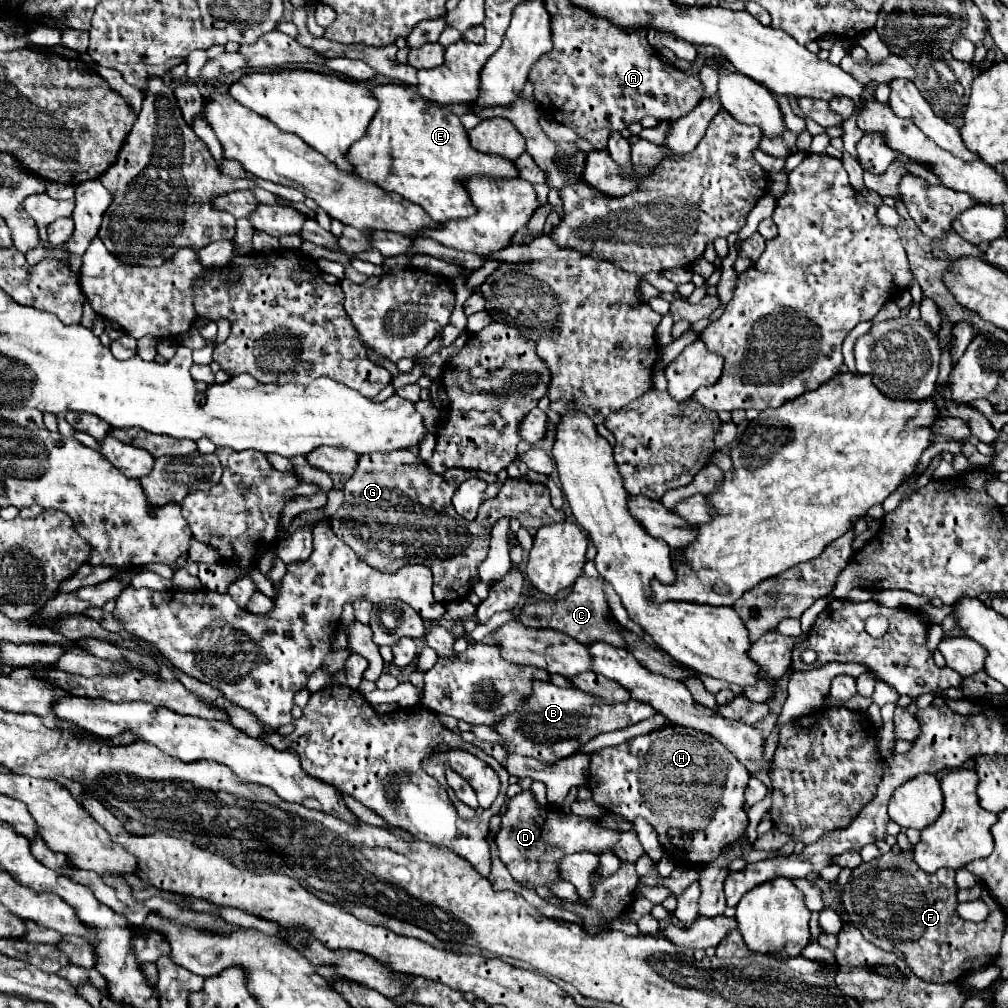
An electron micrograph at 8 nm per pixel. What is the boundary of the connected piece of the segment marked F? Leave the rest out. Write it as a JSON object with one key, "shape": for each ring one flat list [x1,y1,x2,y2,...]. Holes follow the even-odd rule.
{"shape":[[911,852,901,854,883,854,871,862,863,862,851,872,851,880,843,888,841,900,845,904,845,910,851,918,851,924,861,930,865,940,875,944,881,950,893,952,899,956,907,968,921,980,929,982,955,982,967,972,973,972,977,968,989,966,995,956,999,954,1001,938,1005,932,1005,916,1001,910,995,910,989,914,987,920,975,924,967,922,957,916,957,884,955,884,955,872,951,870,939,870,937,874,925,874,913,860],[887,860,895,860,897,864,889,868]]}

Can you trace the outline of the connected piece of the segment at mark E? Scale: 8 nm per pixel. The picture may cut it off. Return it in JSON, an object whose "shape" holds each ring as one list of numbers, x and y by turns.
{"shape":[[395,84,377,86,373,94,379,100,379,110,367,134,347,152,347,160,355,166,357,176,389,192,399,192,413,204,419,204,433,220,449,222,475,214,475,206,463,186,463,180,469,176,487,176,495,180,519,176,513,162,473,150,467,140,467,130,449,108,429,104,415,90]]}

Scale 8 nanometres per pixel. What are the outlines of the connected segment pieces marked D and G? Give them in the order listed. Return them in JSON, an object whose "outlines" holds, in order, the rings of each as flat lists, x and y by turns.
{"outlines":[[[529,790,519,792,513,796,507,804,507,810,501,818,501,830,497,834,497,846,499,846,499,858,507,866,509,874,517,882,525,882,527,888,537,888,545,886,547,882,557,882,559,880,559,870,557,862,565,858,567,854,575,852,607,852,611,850,613,844,617,844,621,832,619,830,609,830,603,826,597,826,597,820,587,820,587,818,577,818,575,814,569,816,559,816,557,808,539,808,533,794]],[[403,450,403,452,387,452,387,454,375,452,375,454,369,454,369,456,359,456,355,474,353,474,353,476,345,482,345,486,343,486,345,502,343,502,343,506,339,506,339,510,337,510,335,516,331,518,331,528,333,528,333,532,335,532,335,536,337,536,339,540,343,540,347,546,351,546,351,548,355,550,355,554,357,554,361,560,365,560,369,566,377,568,379,572,397,572,397,568,403,568,403,566,407,566,407,564,423,564,423,566,429,566,431,572,433,572,433,580,435,580,435,582,433,582,433,596,435,596,437,602,451,602,451,600,465,598,467,592,471,592,471,586,479,580,477,566,479,566,479,564,485,560,485,556,487,556,487,548,489,548,489,528,493,526,493,522,489,522,489,520,475,520,475,522,471,522,471,526,467,526,467,528,463,528,461,522,453,522,453,524,457,524,457,526,455,526,455,528,449,528,451,518,447,518,445,514,453,514,453,512,451,512,451,510,453,510,453,508,451,508,451,496,453,496,453,492,457,490,459,480,471,478,471,476,481,478,481,480,485,480,487,484,495,480,493,474,467,472,467,470,461,470,461,468,449,468,443,476,435,476,431,470,427,470,427,464,423,464,423,462,419,462,419,464,407,464,407,452,405,452,405,450]]]}

